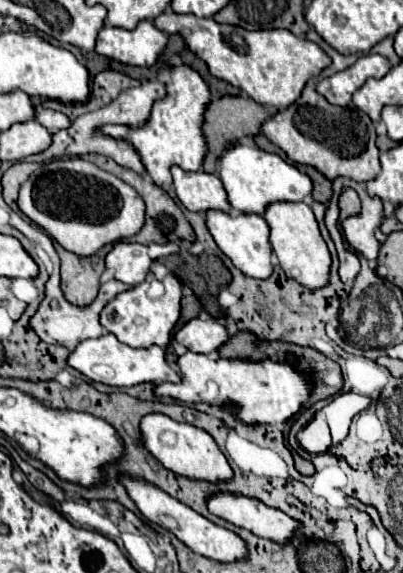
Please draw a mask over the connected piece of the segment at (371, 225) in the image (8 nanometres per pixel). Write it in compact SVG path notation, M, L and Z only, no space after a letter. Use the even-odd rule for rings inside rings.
M345 179L345 181L361 197L361 211L357 215L349 215L347 219L343 219L341 231L351 249L361 253L369 261L375 261L377 253L379 253L379 241L375 239L373 231L379 227L379 223L382 221L383 204L378 197L367 195L365 183L357 183L351 179Z

